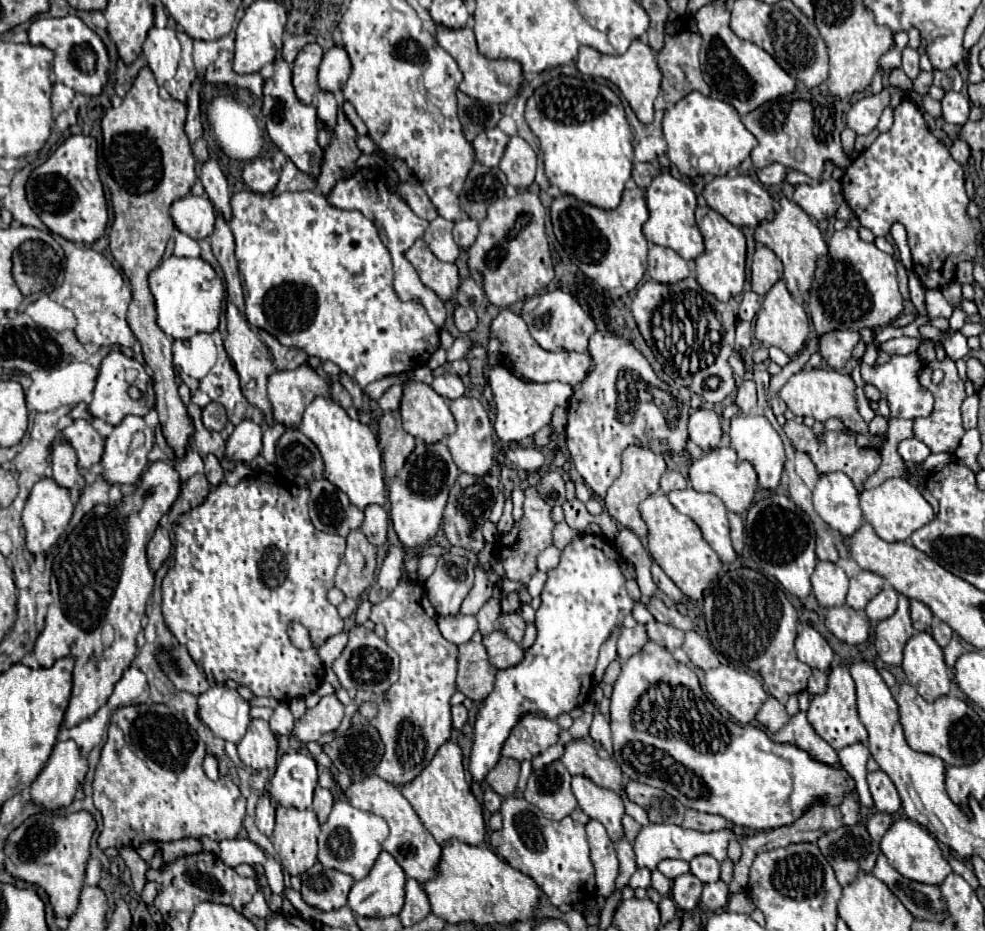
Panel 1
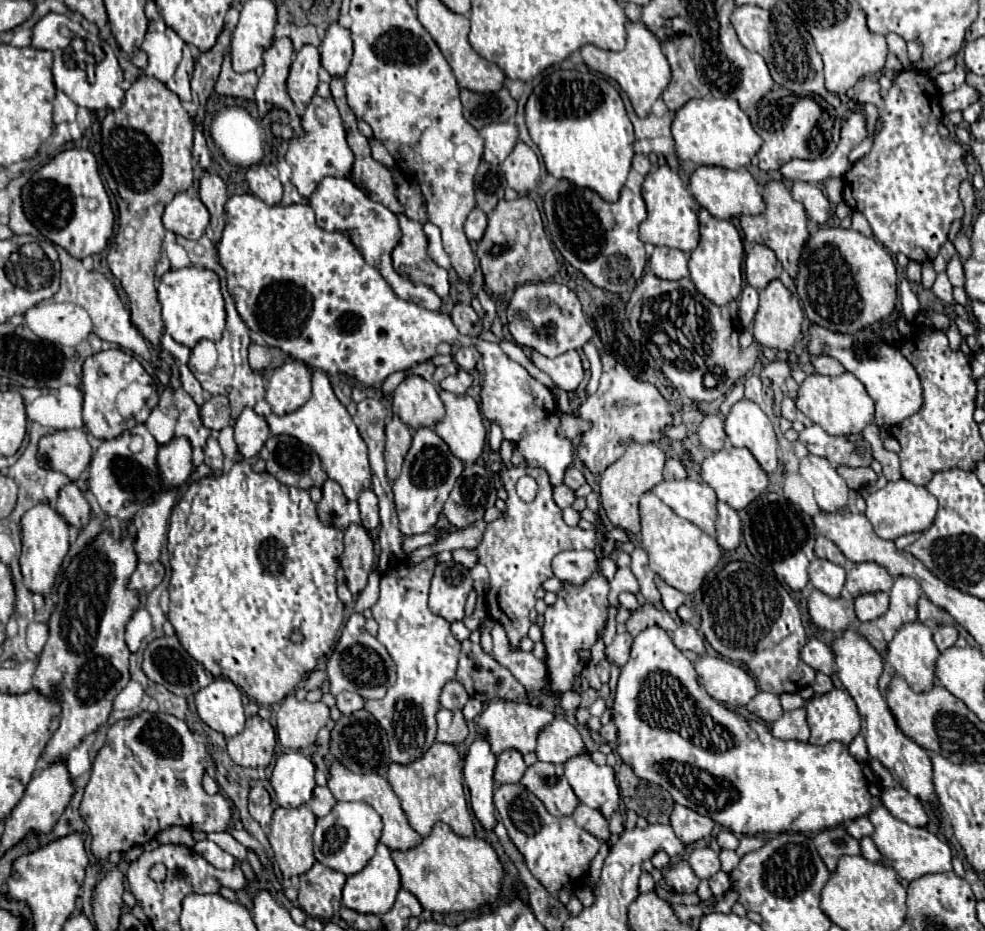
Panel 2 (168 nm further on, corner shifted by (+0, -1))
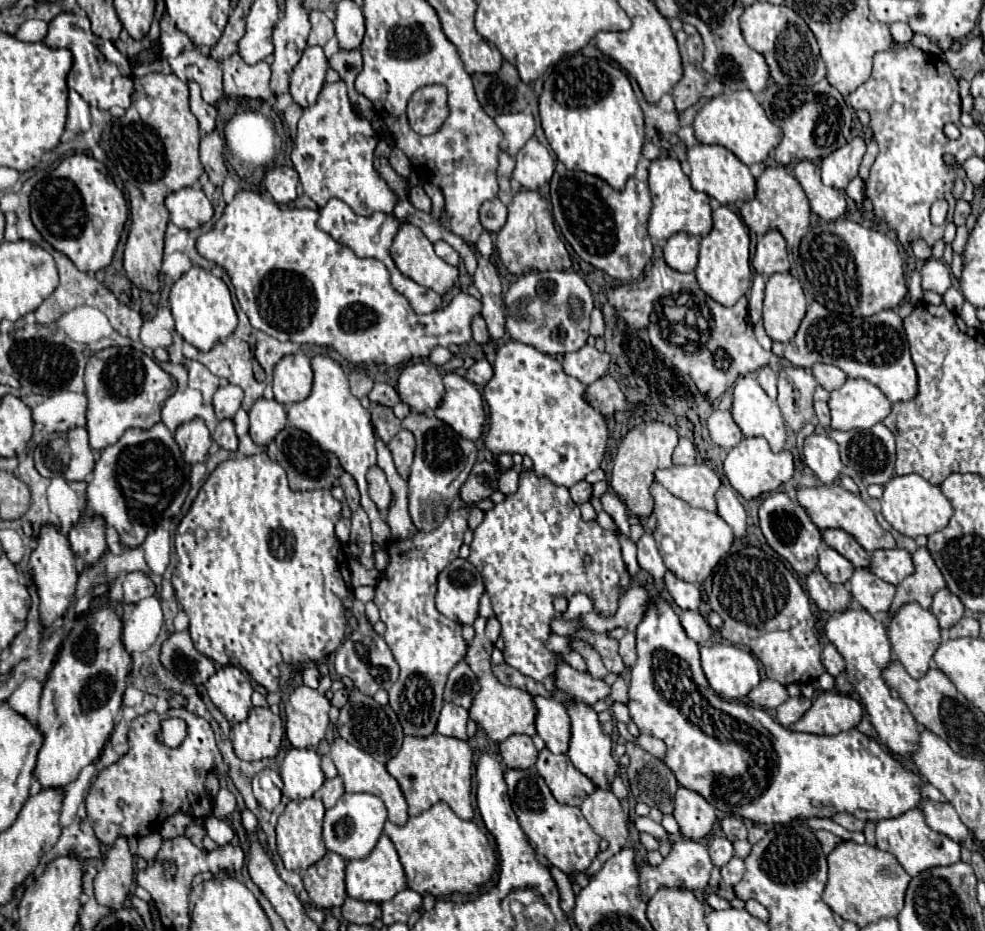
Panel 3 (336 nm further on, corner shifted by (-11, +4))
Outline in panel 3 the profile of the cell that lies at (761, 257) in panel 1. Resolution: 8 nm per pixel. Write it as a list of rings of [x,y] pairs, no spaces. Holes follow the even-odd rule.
[[[772,229],[766,235],[758,237],[752,265],[760,275],[766,275],[766,277],[770,277],[778,271],[788,271],[790,269],[786,241],[784,241],[780,231]]]

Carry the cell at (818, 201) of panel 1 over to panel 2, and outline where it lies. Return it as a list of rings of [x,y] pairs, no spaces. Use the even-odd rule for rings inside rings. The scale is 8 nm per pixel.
[[[795,182],[791,188],[791,194],[797,202],[801,202],[805,206],[809,220],[813,220],[817,224],[825,224],[833,216],[831,202],[829,202],[827,194],[823,192],[823,188],[809,184],[809,182]]]

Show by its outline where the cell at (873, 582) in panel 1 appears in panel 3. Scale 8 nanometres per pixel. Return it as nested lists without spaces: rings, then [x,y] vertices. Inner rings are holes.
[[[878,549],[872,553],[870,571],[892,585],[898,585],[914,573],[912,555],[906,549]]]

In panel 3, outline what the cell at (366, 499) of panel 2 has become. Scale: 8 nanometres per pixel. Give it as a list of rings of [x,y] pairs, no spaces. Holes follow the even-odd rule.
[[[374,465],[368,473],[366,473],[366,481],[368,481],[368,493],[370,493],[370,499],[376,503],[378,509],[388,509],[390,501],[392,501],[392,491],[390,491],[390,485],[386,481],[386,475],[384,471]]]

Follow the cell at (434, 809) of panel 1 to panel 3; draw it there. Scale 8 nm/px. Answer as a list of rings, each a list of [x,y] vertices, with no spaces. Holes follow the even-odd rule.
[[[440,733],[428,737],[406,735],[400,751],[386,763],[386,769],[406,797],[410,817],[430,809],[438,801],[446,801],[460,819],[472,819],[472,749],[466,741]]]

